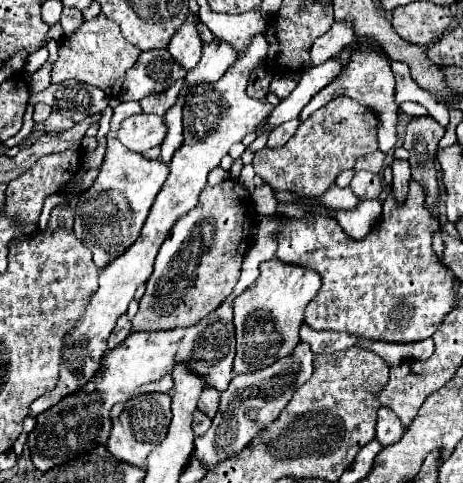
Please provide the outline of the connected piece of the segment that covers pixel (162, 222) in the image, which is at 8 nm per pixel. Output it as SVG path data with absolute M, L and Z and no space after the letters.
M254 35L250 45L246 47L246 53L234 61L234 65L216 81L216 83L198 83L188 89L184 97L184 145L176 155L172 157L170 175L158 193L158 199L154 201L154 207L150 209L150 215L142 227L142 235L138 241L118 259L114 259L108 267L100 271L100 289L96 295L92 295L92 303L86 309L84 317L78 321L78 325L68 333L66 345L62 351L62 367L60 367L60 381L54 387L54 391L38 397L30 405L30 417L38 417L40 413L54 407L60 399L66 395L72 395L80 391L88 381L92 381L100 369L102 357L108 351L108 337L112 329L116 327L116 319L126 313L130 301L134 299L134 293L140 285L148 281L152 275L154 259L160 249L160 245L166 241L172 225L186 215L190 209L196 207L198 197L202 189L206 187L208 173L220 165L220 159L228 153L228 149L242 141L244 135L252 133L256 125L268 115L268 109L272 105L262 99L250 99L246 95L246 87L250 73L266 61L268 45L264 35Z

